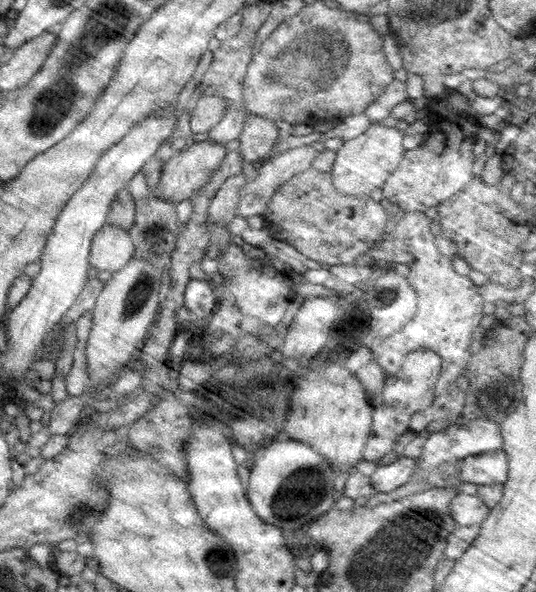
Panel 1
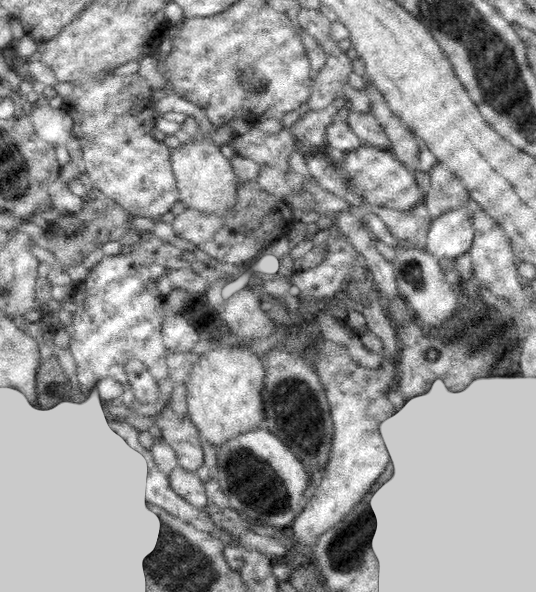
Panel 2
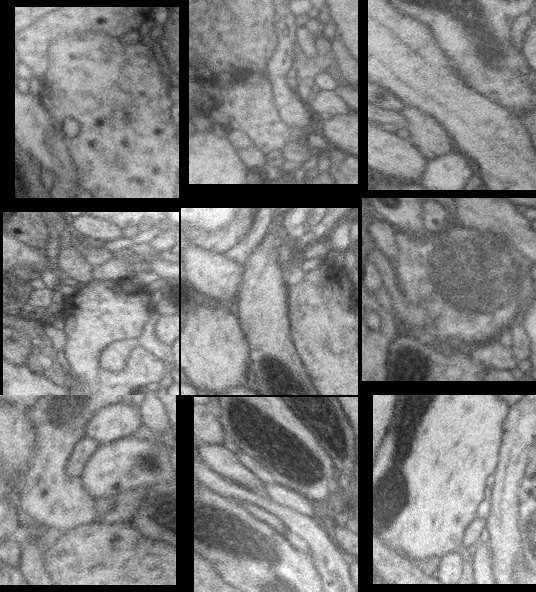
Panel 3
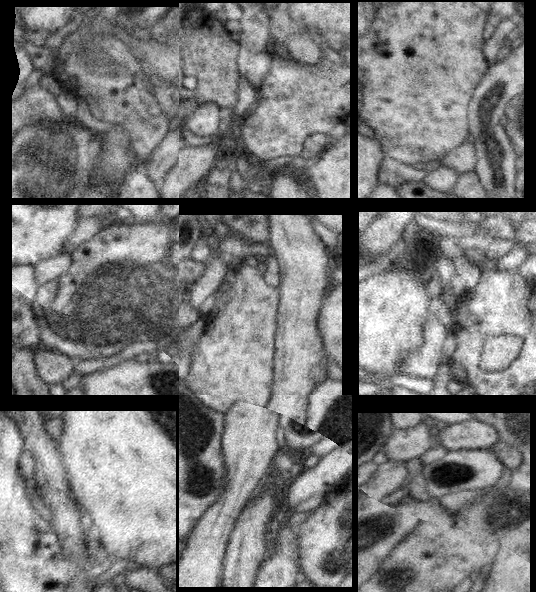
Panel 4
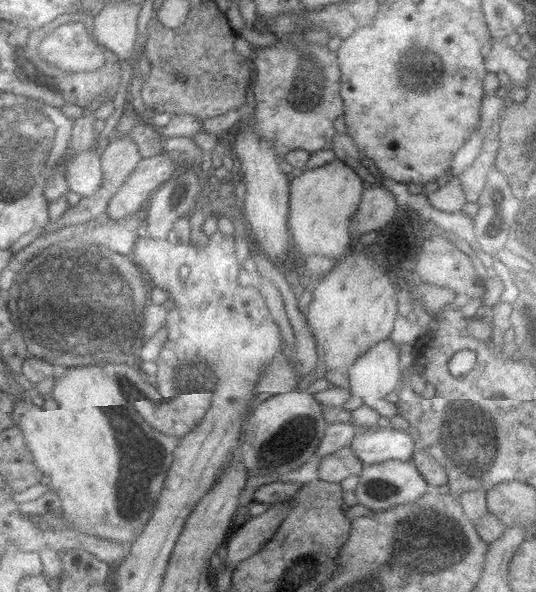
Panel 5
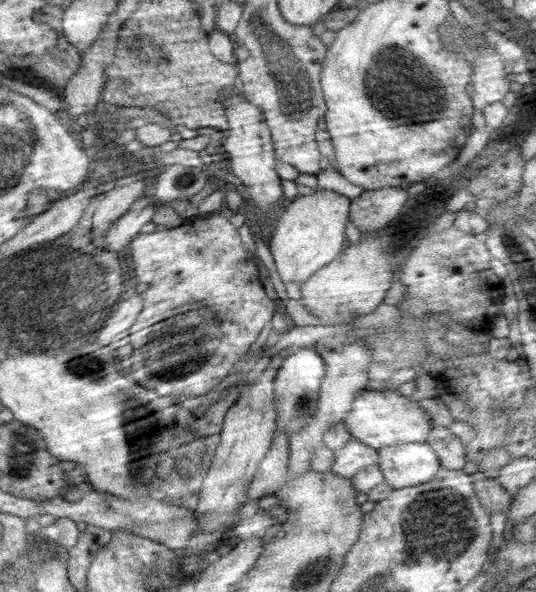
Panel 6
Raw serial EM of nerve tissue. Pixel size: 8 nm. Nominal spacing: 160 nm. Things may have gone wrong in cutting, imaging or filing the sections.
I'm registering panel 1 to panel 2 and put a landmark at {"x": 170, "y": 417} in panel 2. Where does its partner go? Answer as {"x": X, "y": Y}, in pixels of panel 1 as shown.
{"x": 391, "y": 417}

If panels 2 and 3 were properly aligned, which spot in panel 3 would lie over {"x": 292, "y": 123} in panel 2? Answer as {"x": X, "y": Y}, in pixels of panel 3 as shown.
{"x": 273, "y": 89}

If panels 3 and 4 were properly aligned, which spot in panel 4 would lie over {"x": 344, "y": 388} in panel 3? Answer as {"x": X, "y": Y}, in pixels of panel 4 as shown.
{"x": 241, "y": 394}

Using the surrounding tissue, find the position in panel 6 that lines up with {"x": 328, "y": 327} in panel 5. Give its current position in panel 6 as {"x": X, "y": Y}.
{"x": 306, "y": 311}

